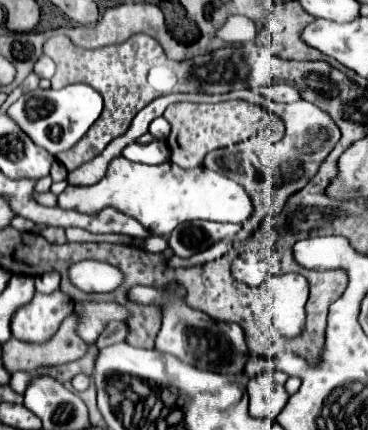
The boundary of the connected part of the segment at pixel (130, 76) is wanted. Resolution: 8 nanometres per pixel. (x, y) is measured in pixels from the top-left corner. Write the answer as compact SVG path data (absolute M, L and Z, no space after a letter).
M54 35L44 43L44 55L56 63L56 73L52 77L52 89L62 89L72 83L86 83L94 87L104 99L104 111L100 119L86 131L84 139L78 141L70 151L64 151L64 159L58 159L68 171L80 167L82 163L94 159L104 151L104 147L124 135L134 119L134 115L144 109L152 99L168 93L228 93L234 91L234 83L242 83L244 75L244 53L242 47L230 47L230 51L216 49L212 53L188 59L172 61L164 55L158 41L148 35L134 35L126 43L110 45L102 49L80 49L68 37Z

